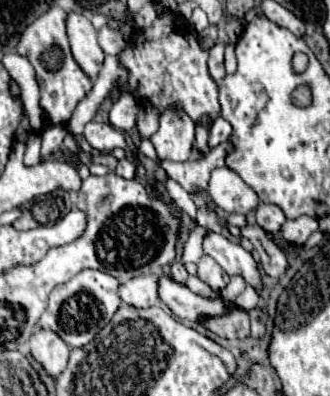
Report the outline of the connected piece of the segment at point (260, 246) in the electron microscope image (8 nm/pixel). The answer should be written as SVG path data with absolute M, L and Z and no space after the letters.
M253 212L247 214L247 224L241 228L241 234L243 234L245 238L249 238L251 244L255 246L255 250L259 252L261 266L263 266L265 274L271 276L273 280L279 280L279 278L287 272L287 268L289 268L287 256L285 256L285 252L267 236L267 232L257 224Z

